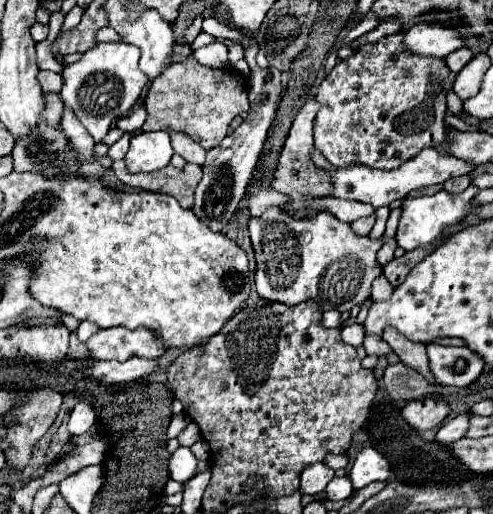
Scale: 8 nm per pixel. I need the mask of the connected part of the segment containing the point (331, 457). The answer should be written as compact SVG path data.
M328 452L326 458L324 458L324 464L330 466L332 470L338 470L338 468L344 468L348 464L348 456L346 454L332 454L332 452Z

